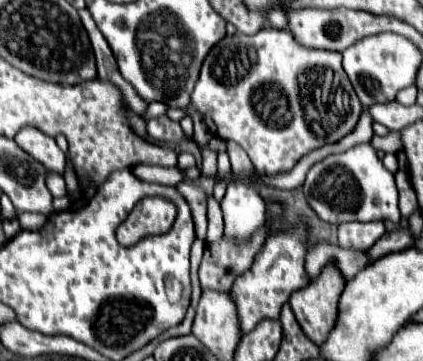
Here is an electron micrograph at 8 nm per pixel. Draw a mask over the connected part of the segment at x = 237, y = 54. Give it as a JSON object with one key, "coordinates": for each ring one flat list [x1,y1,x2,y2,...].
{"coordinates":[[264,27,256,35,230,35,216,43,206,55,192,104,202,113,210,133,224,141,236,141,260,173,274,175,290,171,304,155,346,137,362,113,360,101,342,69,342,55,302,47,288,29]]}

